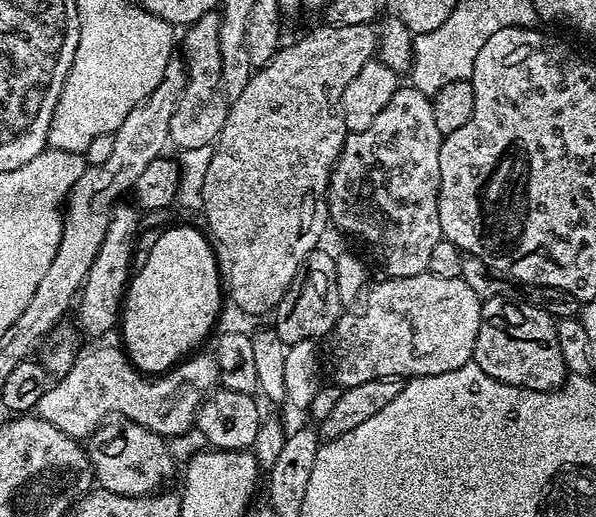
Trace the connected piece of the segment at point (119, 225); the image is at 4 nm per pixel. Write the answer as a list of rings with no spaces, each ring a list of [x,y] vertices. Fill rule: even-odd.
[[[120,202],[115,205],[115,209],[113,210],[113,214],[109,218],[109,230],[105,230],[105,242],[101,242],[101,250],[97,250],[97,258],[93,258],[93,266],[89,266],[89,274],[85,278],[85,282],[83,283],[83,287],[81,289],[81,293],[78,295],[77,298],[77,308],[79,306],[79,324],[78,327],[81,329],[83,327],[83,332],[87,336],[103,336],[106,334],[107,331],[110,330],[111,327],[116,327],[117,321],[120,319],[121,316],[121,309],[123,306],[124,299],[127,294],[127,286],[128,283],[133,275],[133,269],[131,267],[131,259],[133,258],[133,254],[135,253],[135,244],[139,240],[139,234],[141,231],[141,223],[139,224],[139,216],[141,217],[141,212],[138,207],[134,203],[131,202]]]

